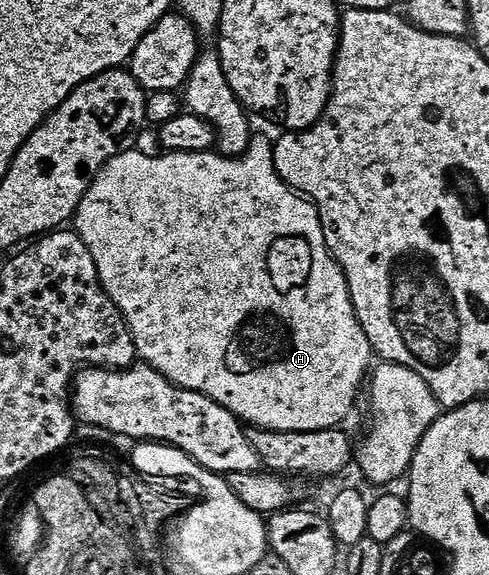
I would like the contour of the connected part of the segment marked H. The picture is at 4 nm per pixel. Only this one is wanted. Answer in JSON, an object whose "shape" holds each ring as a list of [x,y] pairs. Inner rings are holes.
{"shape":[[[253,145],[249,147],[247,153],[239,157],[229,157],[212,151],[203,151],[202,153],[178,153],[173,151],[159,154],[143,155],[139,149],[133,149],[124,151],[118,157],[114,157],[96,174],[96,179],[90,185],[88,192],[84,194],[84,199],[80,202],[80,207],[76,210],[74,216],[74,230],[76,234],[82,237],[82,241],[86,241],[86,249],[90,249],[90,253],[94,253],[94,265],[98,265],[102,285],[106,289],[106,293],[114,301],[114,305],[118,305],[122,317],[132,331],[132,340],[136,346],[137,356],[148,366],[156,371],[161,371],[171,383],[176,383],[179,387],[185,387],[191,391],[197,391],[214,401],[218,401],[228,411],[235,413],[237,419],[253,427],[265,427],[267,431],[327,431],[339,428],[343,424],[340,422],[347,417],[348,410],[355,405],[356,394],[359,393],[360,386],[363,383],[365,386],[366,380],[373,370],[374,362],[372,363],[372,359],[374,360],[374,352],[356,316],[354,305],[352,304],[352,293],[344,276],[344,268],[332,255],[328,245],[328,238],[324,236],[320,215],[316,212],[315,207],[303,195],[293,191],[287,183],[282,181],[282,177],[276,172],[276,166],[272,160],[271,146],[259,147],[259,145]]]}

